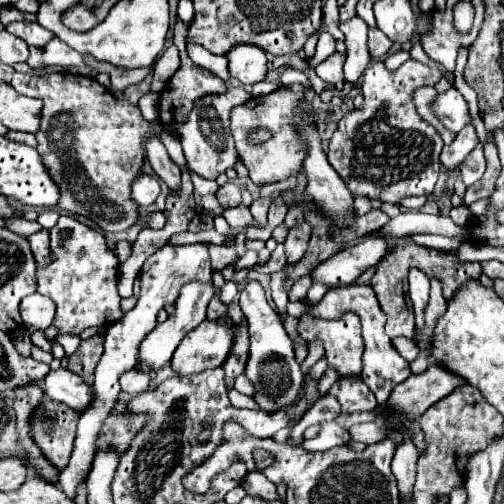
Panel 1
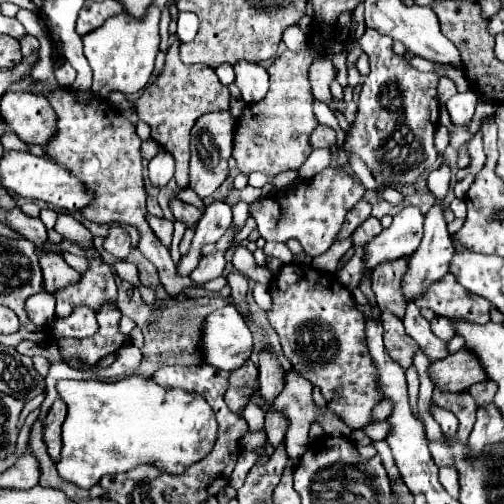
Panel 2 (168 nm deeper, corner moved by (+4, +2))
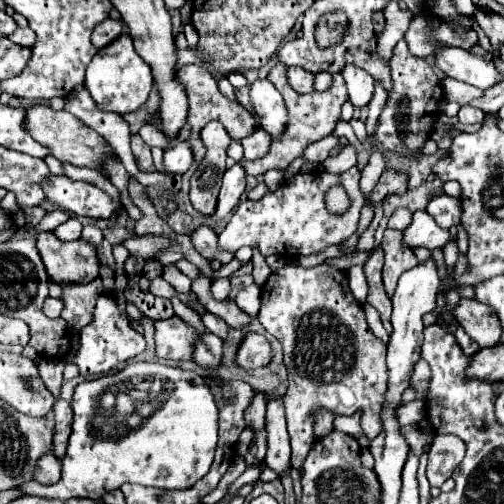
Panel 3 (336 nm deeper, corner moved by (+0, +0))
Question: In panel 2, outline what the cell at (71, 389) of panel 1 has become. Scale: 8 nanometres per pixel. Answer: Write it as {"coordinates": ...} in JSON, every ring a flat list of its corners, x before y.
{"coordinates":[[130,375,122,381,70,381,62,379,56,383,60,399,68,405,68,417,62,427,62,459,56,469,66,481,90,489,102,475,130,471,140,463,152,463,168,473,184,473,186,467,204,459,216,443,218,421,212,407,202,395,186,393,182,389,162,389,148,377]]}

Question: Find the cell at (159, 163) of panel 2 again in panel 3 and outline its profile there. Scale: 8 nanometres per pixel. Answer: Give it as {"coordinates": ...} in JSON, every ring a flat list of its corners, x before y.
{"coordinates":[[180,141,174,147,164,151,164,165,166,165,166,171,170,173,186,173,192,163,194,163,194,155,190,149,190,143]]}

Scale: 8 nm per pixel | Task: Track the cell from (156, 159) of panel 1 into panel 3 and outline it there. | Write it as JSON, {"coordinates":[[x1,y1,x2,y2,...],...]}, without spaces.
{"coordinates":[[206,225,198,227,198,229,192,233,192,243,194,243,196,251,198,251,206,261,218,261,220,265,226,265,226,263,230,263,230,261,234,259,234,253,218,249,218,237,216,237,216,233,214,233,210,227,206,227]]}

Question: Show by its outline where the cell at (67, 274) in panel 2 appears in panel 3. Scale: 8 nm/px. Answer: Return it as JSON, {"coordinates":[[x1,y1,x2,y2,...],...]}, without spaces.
{"coordinates":[[98,277,88,285,62,285,62,289,64,289,62,319,68,323,68,331,76,335,94,319,96,299,104,291,102,279]]}

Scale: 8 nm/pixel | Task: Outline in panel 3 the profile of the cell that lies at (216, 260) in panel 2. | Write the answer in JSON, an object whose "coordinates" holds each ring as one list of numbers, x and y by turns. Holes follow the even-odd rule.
{"coordinates":[[356,167,348,169,342,175,332,175,328,171,310,171,310,173,298,173,290,181,282,183,276,193,268,191,262,199,250,201,244,199,236,213,232,215,230,223,218,237,218,243,222,249,228,251,238,251,242,245,256,243,260,253,264,257,268,255,280,255,280,257,294,257,294,255,312,255,322,251,328,245,340,245,346,241,352,233,358,229,358,219,360,219,360,209,364,205,362,191,358,187,360,181,360,171],[342,183,352,205,344,215,332,215,326,211,324,203,324,193,336,185]]}

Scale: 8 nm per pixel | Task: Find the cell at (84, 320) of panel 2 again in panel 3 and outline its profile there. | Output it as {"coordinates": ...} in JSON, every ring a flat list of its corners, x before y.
{"coordinates":[[102,293,96,301,96,309,94,309,94,321,84,327,80,331,80,351,76,355,67,355,64,358,65,365,68,363,76,363,80,367,80,375,100,375,100,373,108,373,110,369,114,369,116,365,140,355,146,347,146,341,140,333,132,331,128,317,120,313,116,297,112,293]]}

